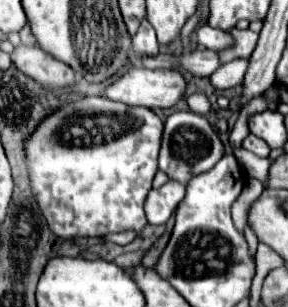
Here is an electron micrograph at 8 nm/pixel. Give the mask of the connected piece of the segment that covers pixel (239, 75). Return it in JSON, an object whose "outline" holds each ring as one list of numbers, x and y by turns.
{"outline":[[233,60,233,64,225,64,225,68,217,68,209,76,211,86,217,88,217,90,227,90,227,88,233,88,233,86,241,84,247,64,249,64,247,60]]}

